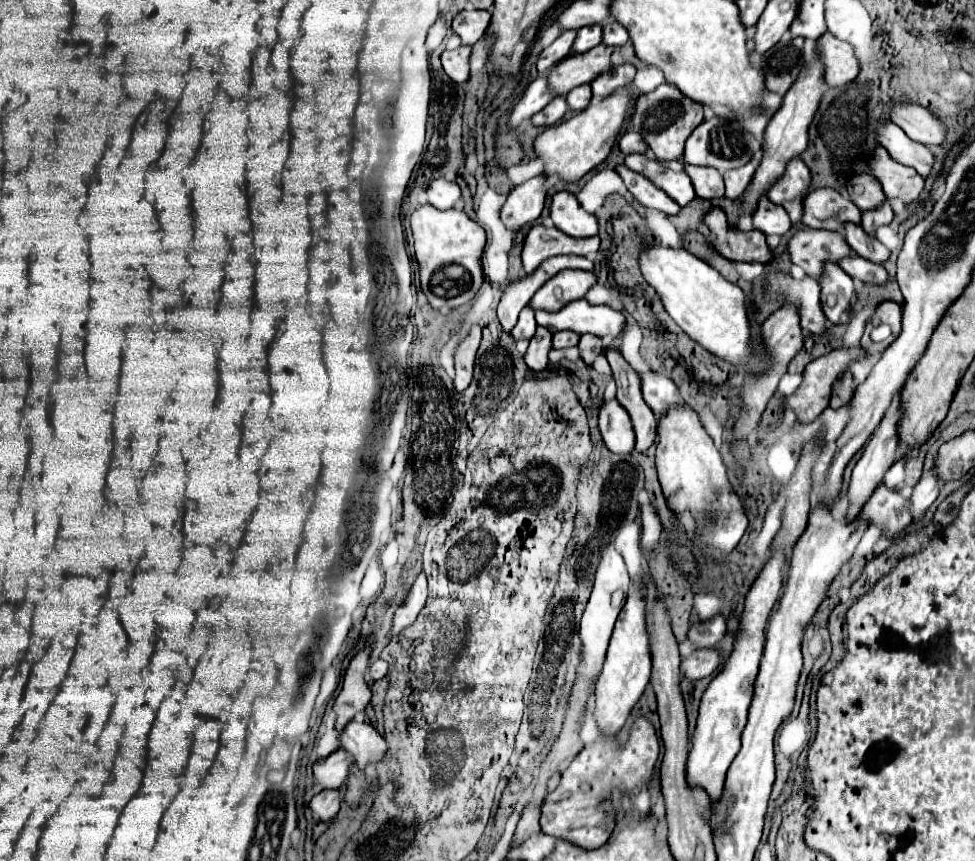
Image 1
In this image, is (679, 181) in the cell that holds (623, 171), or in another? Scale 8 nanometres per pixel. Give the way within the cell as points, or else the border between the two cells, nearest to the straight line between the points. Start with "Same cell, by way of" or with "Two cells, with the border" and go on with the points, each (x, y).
Two cells, with the border (624, 165), (643, 176), (649, 177), (657, 188), (664, 190), (681, 207)

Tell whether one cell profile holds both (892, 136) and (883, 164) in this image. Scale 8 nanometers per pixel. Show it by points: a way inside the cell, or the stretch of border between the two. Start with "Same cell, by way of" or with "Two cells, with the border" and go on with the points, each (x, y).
Two cells, with the border (880, 147), (885, 147), (887, 152), (897, 162), (914, 168), (919, 173), (919, 176), (922, 176), (924, 179)

